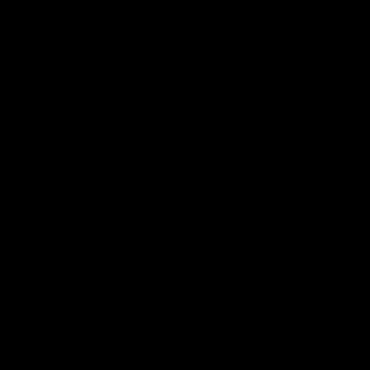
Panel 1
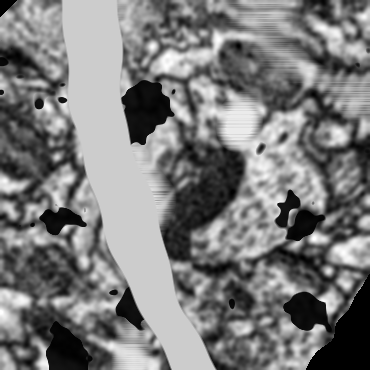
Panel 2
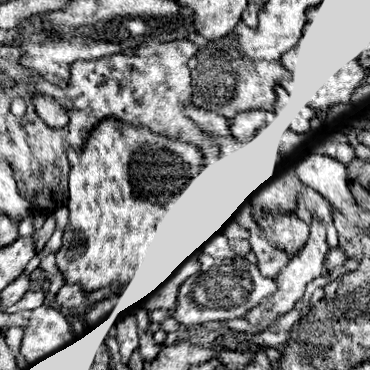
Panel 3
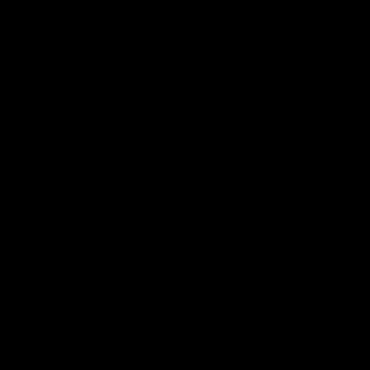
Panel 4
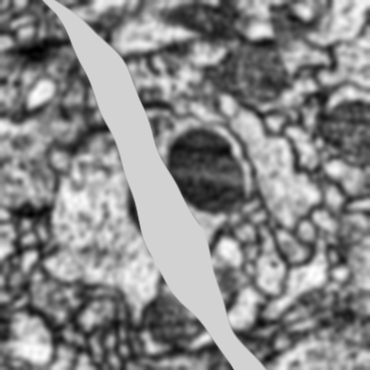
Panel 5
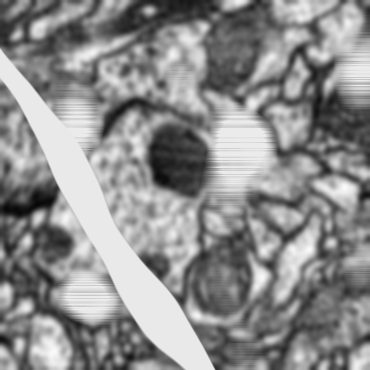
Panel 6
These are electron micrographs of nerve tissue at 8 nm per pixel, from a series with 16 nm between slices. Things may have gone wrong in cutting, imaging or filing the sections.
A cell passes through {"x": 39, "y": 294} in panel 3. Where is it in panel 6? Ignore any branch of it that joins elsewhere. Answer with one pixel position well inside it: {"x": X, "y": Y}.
{"x": 27, "y": 306}

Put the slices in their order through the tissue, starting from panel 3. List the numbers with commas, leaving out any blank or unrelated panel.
3, 6, 2, 5

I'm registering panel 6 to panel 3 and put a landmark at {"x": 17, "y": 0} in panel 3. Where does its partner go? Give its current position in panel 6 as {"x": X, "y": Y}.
{"x": 49, "y": 13}

